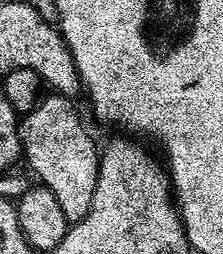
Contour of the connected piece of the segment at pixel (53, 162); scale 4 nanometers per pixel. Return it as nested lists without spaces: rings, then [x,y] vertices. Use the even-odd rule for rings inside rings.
[[[47,94],[39,101],[32,112],[26,113],[18,125],[17,131],[21,141],[21,156],[33,171],[39,175],[38,183],[47,188],[57,198],[61,210],[65,213],[68,225],[81,222],[85,214],[89,214],[89,205],[93,202],[93,190],[97,190],[97,174],[99,173],[100,149],[95,149],[95,140],[87,133],[79,112],[75,109],[76,101],[69,96]]]

